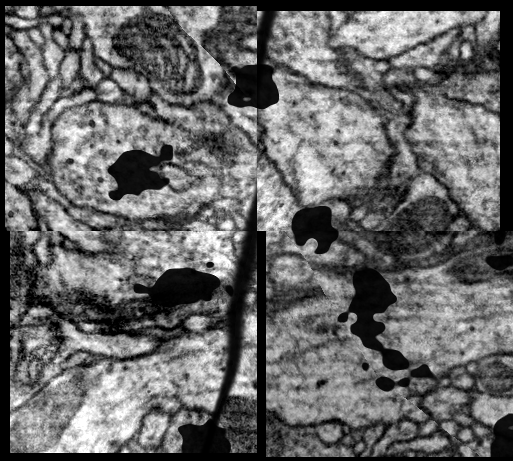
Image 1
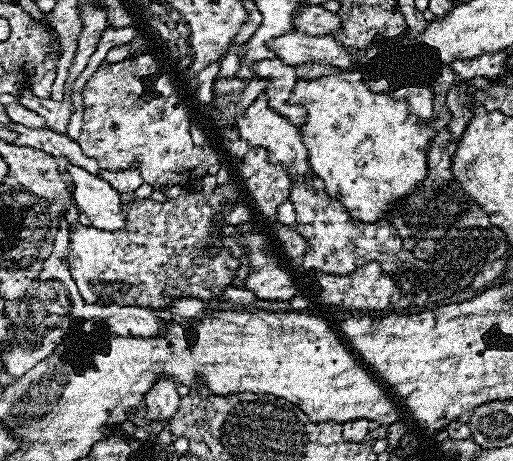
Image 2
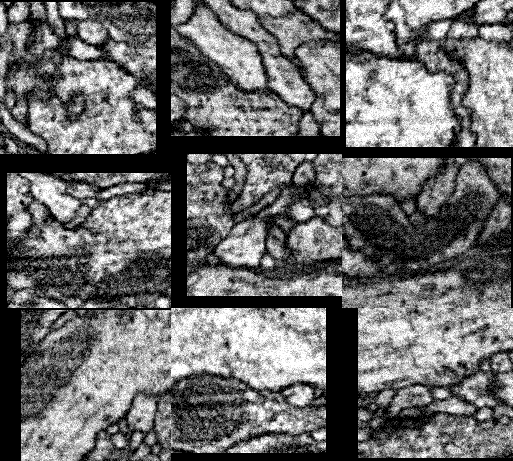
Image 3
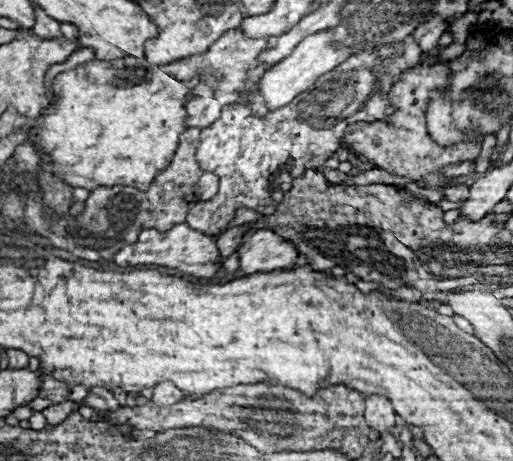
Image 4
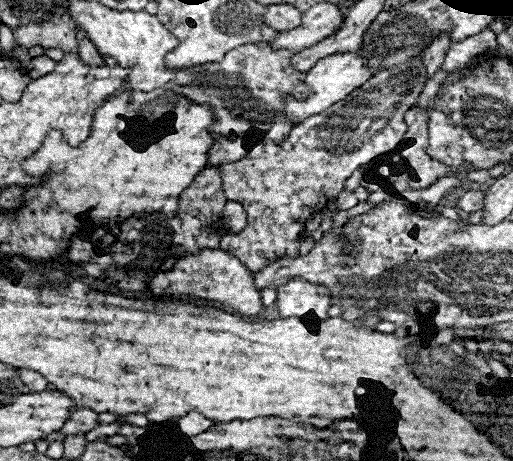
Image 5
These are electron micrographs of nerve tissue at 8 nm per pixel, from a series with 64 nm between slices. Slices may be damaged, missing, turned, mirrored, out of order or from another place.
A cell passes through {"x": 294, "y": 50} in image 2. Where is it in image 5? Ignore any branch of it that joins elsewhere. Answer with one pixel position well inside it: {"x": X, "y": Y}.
{"x": 322, "y": 21}

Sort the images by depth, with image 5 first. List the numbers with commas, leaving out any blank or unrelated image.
5, 4, 3, 1, 2

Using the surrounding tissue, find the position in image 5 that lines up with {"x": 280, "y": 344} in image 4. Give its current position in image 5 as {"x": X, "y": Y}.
{"x": 300, "y": 381}

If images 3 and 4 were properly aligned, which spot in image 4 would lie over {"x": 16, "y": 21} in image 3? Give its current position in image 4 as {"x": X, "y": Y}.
{"x": 506, "y": 26}

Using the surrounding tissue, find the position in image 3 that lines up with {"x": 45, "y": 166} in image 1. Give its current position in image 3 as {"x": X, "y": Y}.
{"x": 21, "y": 132}

